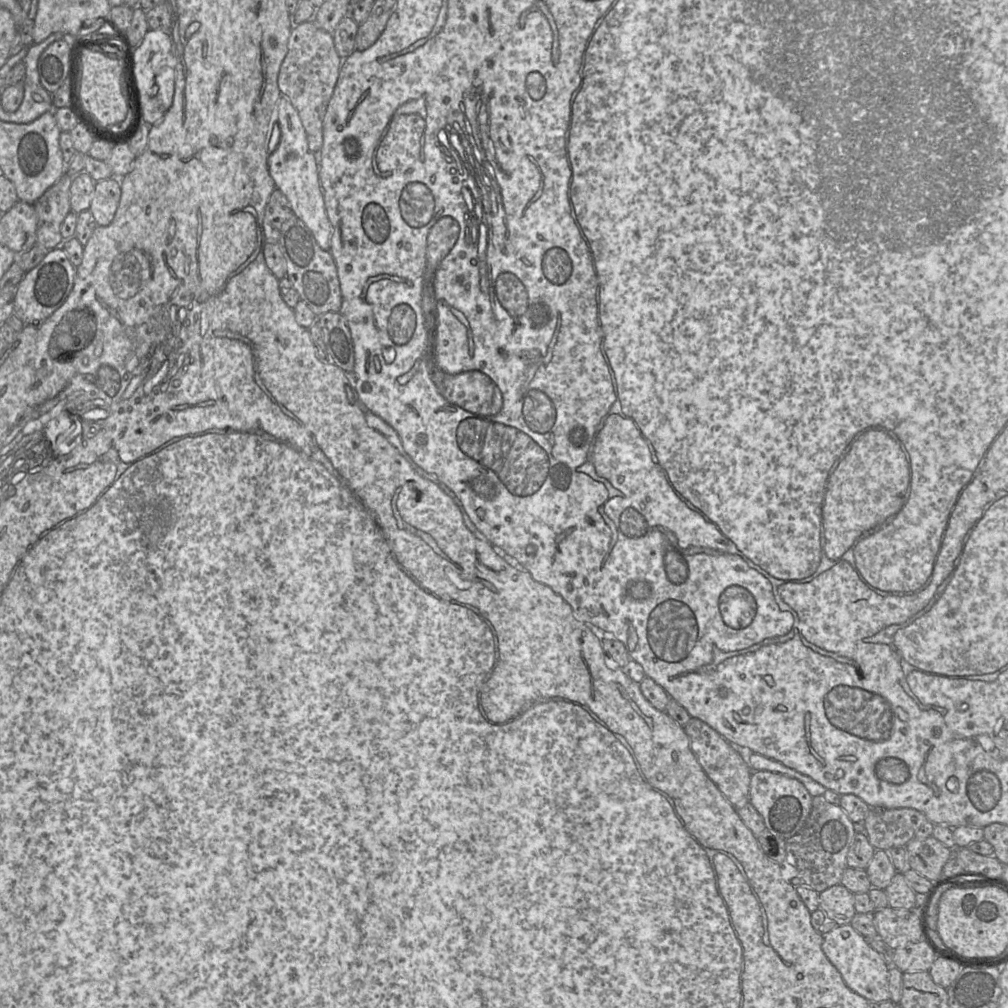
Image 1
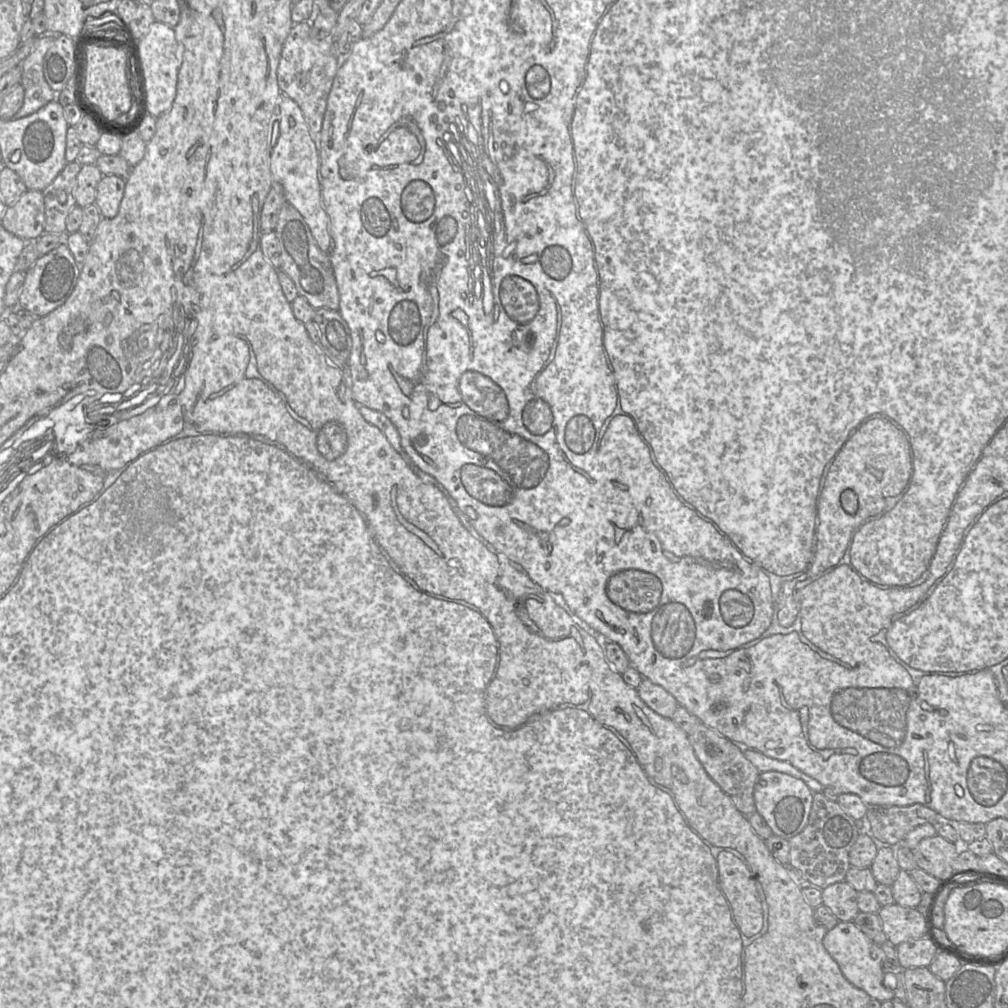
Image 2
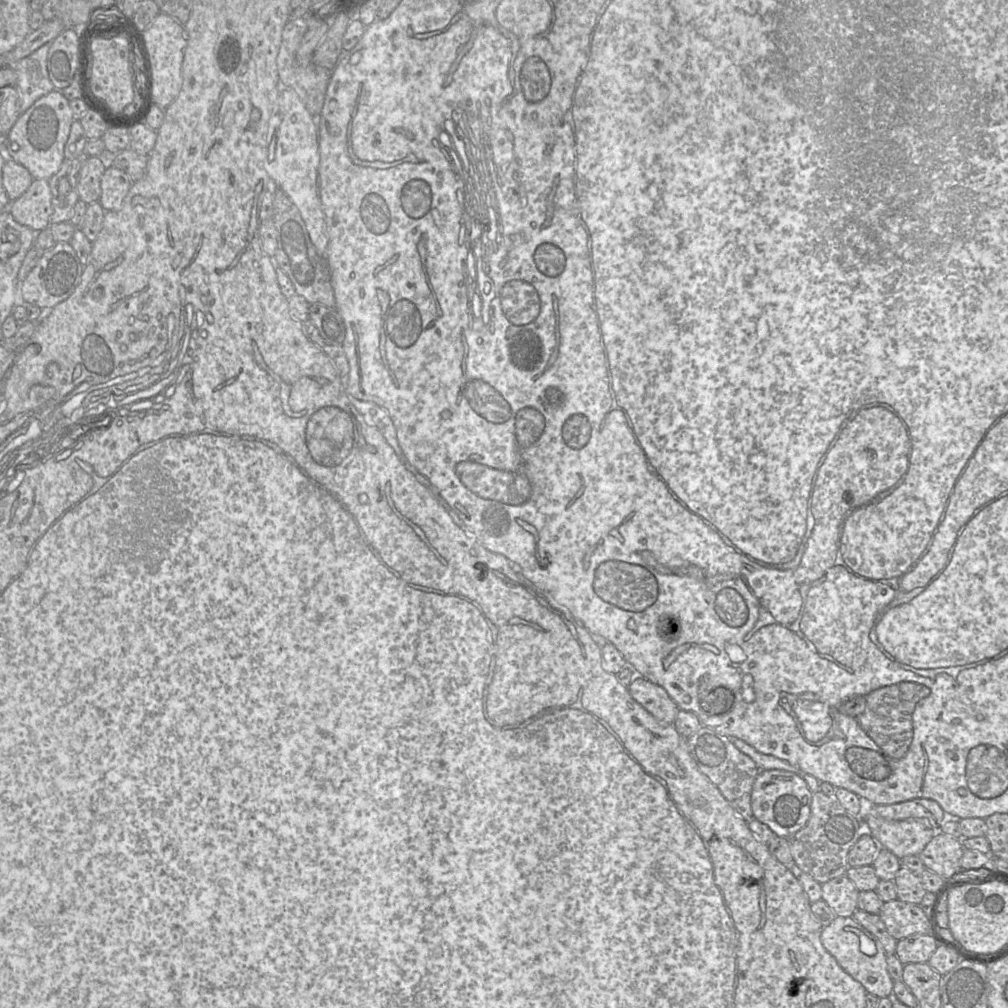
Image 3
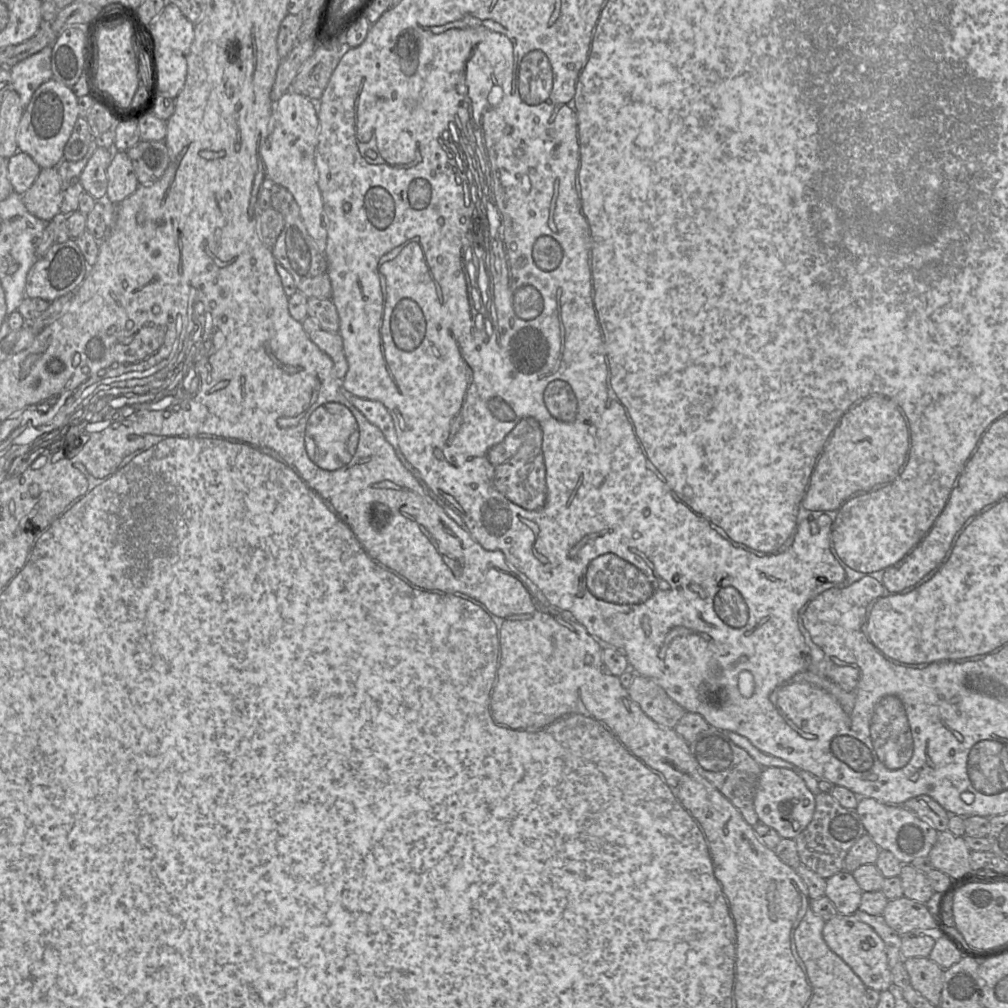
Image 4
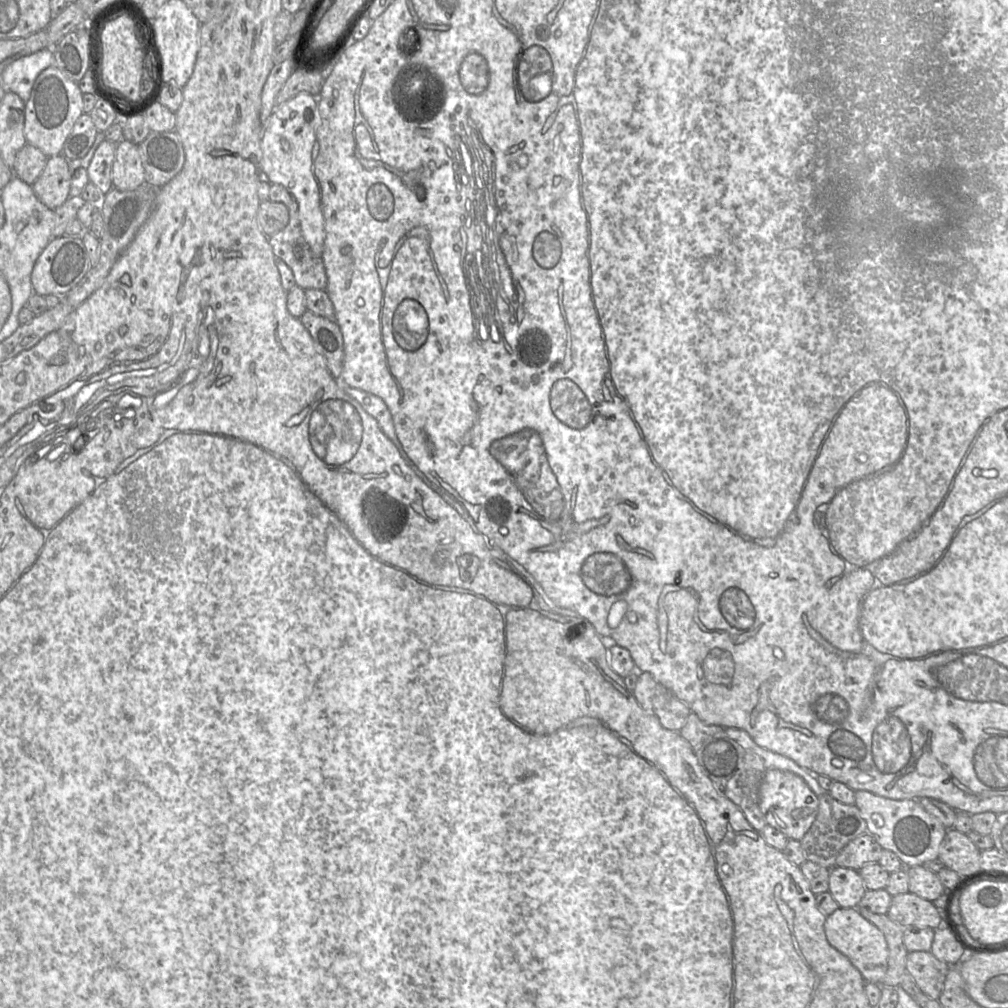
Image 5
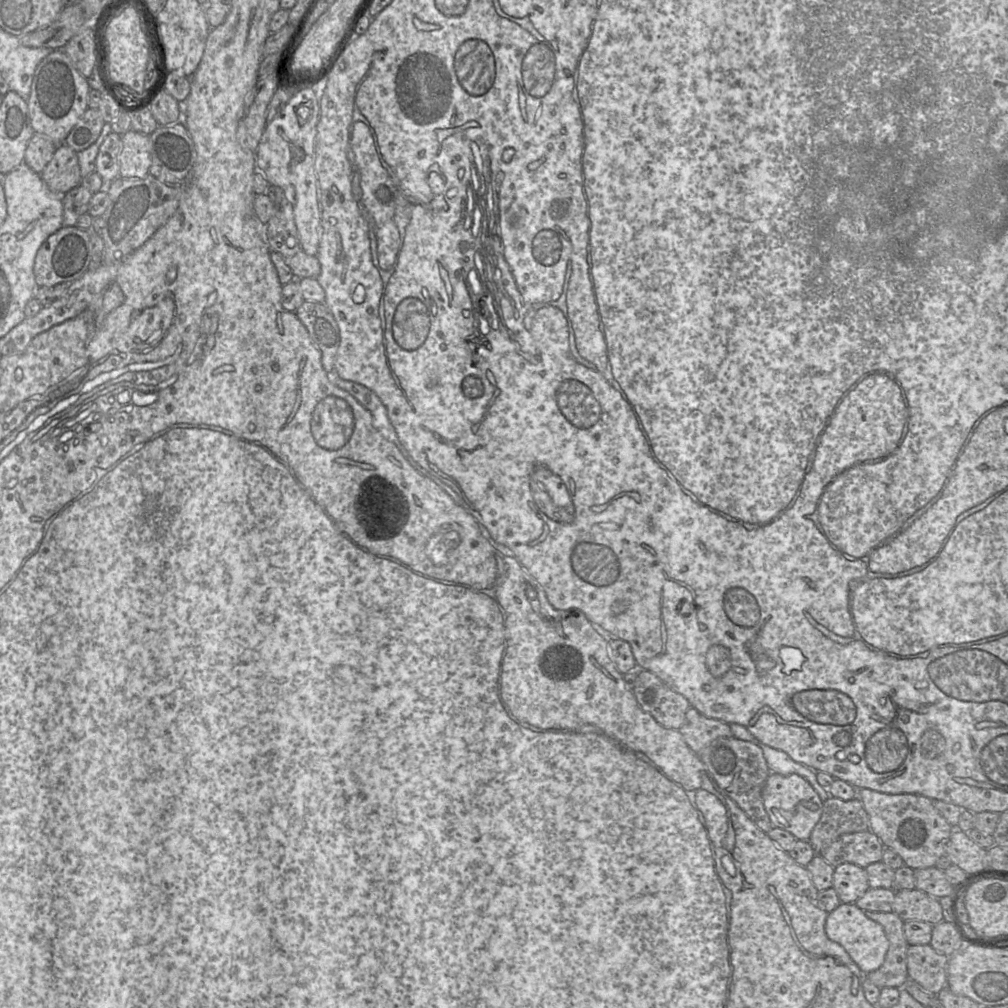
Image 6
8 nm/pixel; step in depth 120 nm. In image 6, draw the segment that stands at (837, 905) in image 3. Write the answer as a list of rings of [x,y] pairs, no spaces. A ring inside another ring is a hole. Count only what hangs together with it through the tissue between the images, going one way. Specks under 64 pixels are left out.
[[[853,863],[835,867],[832,888],[841,903],[855,903],[870,888],[865,868]]]

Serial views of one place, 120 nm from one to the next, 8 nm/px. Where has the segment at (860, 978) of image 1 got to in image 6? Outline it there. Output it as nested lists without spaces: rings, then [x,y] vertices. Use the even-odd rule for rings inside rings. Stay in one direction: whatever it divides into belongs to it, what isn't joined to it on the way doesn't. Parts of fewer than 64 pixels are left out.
[[[841,903],[830,912],[825,930],[828,938],[841,945],[864,973],[869,974],[883,964],[889,949],[889,940],[883,927],[870,919],[856,903]]]

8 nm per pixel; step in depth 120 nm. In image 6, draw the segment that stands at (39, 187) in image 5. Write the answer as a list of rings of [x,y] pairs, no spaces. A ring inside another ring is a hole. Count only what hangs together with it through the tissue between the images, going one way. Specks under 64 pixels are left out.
[[[65,143],[58,145],[40,176],[50,191],[65,195],[82,183],[78,154]]]

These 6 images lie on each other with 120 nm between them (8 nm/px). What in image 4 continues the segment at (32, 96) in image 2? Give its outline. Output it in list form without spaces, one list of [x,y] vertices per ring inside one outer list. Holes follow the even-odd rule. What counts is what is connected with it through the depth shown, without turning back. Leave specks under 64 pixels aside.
[[[49,45],[9,68],[12,89],[19,94],[23,107],[27,107],[41,84],[53,78],[51,55],[52,46]]]

